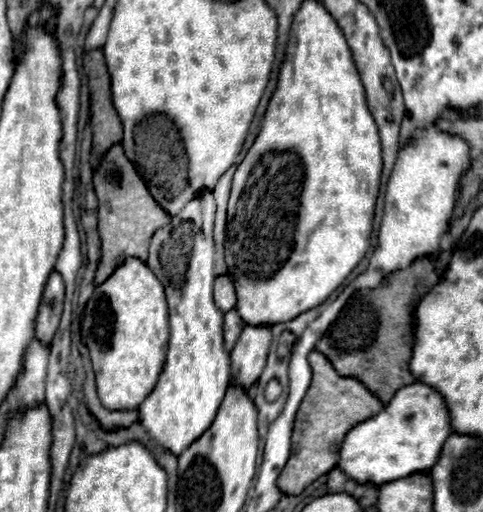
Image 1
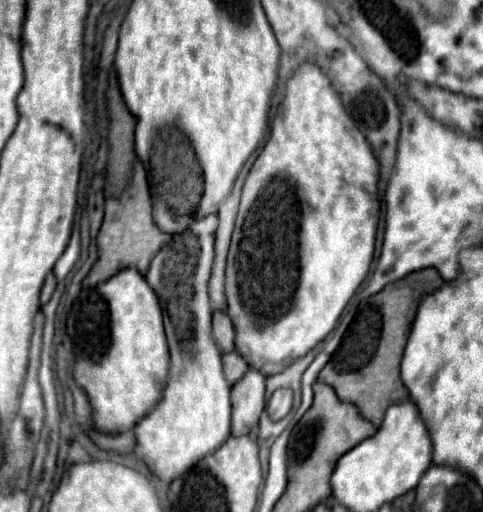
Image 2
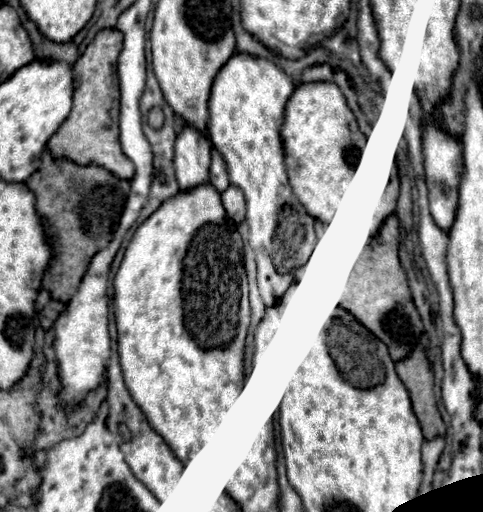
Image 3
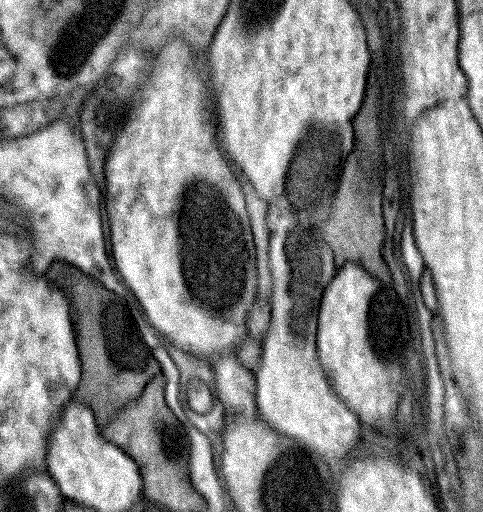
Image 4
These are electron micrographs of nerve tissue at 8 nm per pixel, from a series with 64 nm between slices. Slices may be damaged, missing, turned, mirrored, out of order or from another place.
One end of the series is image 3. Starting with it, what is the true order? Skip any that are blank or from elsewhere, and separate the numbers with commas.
3, 1, 4, 2

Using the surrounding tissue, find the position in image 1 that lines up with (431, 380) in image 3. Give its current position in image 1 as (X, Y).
(87, 107)

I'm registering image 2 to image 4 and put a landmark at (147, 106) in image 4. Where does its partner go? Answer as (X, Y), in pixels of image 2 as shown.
(335, 103)

